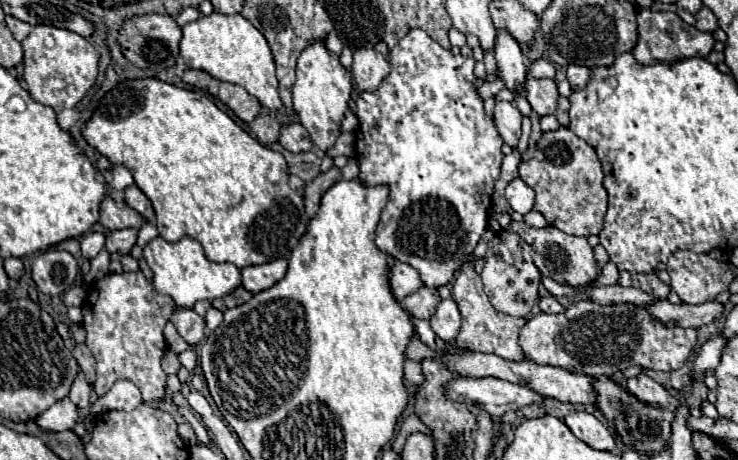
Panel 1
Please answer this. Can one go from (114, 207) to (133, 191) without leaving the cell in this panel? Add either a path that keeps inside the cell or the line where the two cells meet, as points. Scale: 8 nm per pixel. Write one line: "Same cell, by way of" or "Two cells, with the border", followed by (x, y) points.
Two cells, with the border (121, 195), (126, 204), (136, 212), (139, 212), (139, 215), (142, 215), (143, 219), (147, 221)

